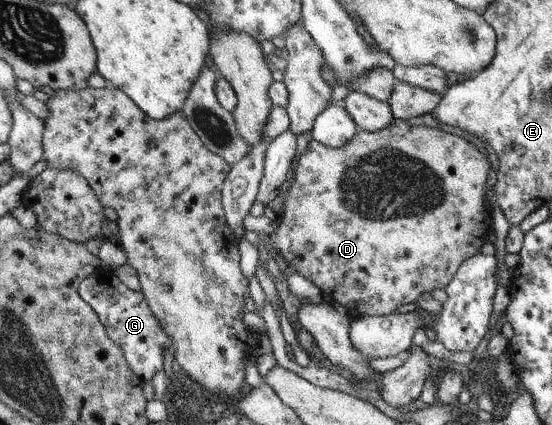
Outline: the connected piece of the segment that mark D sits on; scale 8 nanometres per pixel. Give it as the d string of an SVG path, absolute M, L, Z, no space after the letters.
M393 120L388 127L380 131L369 132L358 129L356 136L343 147L328 147L312 139L305 152L298 156L296 168L293 167L292 172L288 170L286 174L286 180L292 179L292 184L289 184L285 192L284 210L277 218L277 232L272 232L269 238L273 248L287 266L293 266L297 274L318 286L327 300L339 303L346 310L355 312L356 308L360 316L375 316L410 309L416 306L415 301L419 296L428 295L431 290L447 287L463 266L464 260L480 252L483 242L487 240L487 230L491 228L491 218L487 216L483 206L486 200L487 178L489 178L489 158L486 154L481 154L481 150L473 146L469 140L451 134L450 131L411 125L406 120Z

